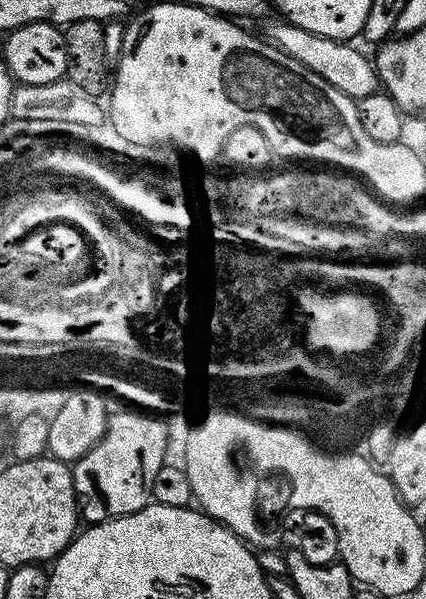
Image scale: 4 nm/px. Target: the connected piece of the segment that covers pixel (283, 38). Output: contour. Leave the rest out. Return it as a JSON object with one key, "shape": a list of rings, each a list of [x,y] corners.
{"shape":[[[278,21],[269,27],[268,38],[276,46],[282,48],[287,55],[301,61],[309,69],[313,69],[318,76],[324,77],[335,88],[347,96],[358,101],[365,96],[376,94],[379,87],[378,75],[375,72],[372,60],[367,58],[350,42],[331,38],[323,38],[311,34],[299,26],[293,26],[286,21]]]}

